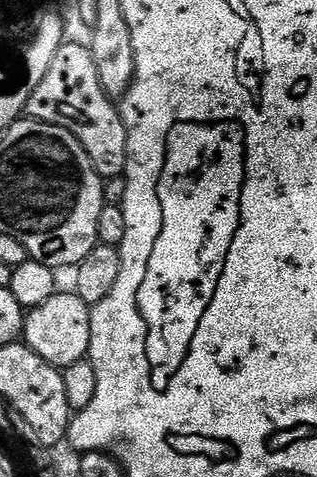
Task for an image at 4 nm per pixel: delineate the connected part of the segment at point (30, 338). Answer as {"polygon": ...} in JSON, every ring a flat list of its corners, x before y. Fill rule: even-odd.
{"polygon":[[56,291,36,309,26,310,23,318,22,340,34,353,41,355,45,363,62,371,73,367,73,363,84,360,91,351,91,310,73,291]]}

